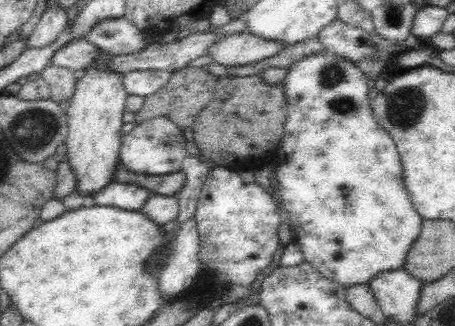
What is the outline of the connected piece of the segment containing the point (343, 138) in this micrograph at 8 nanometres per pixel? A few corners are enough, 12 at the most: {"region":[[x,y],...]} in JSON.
{"region":[[290,63],[275,161],[296,242],[344,286],[424,220],[369,78]]}

